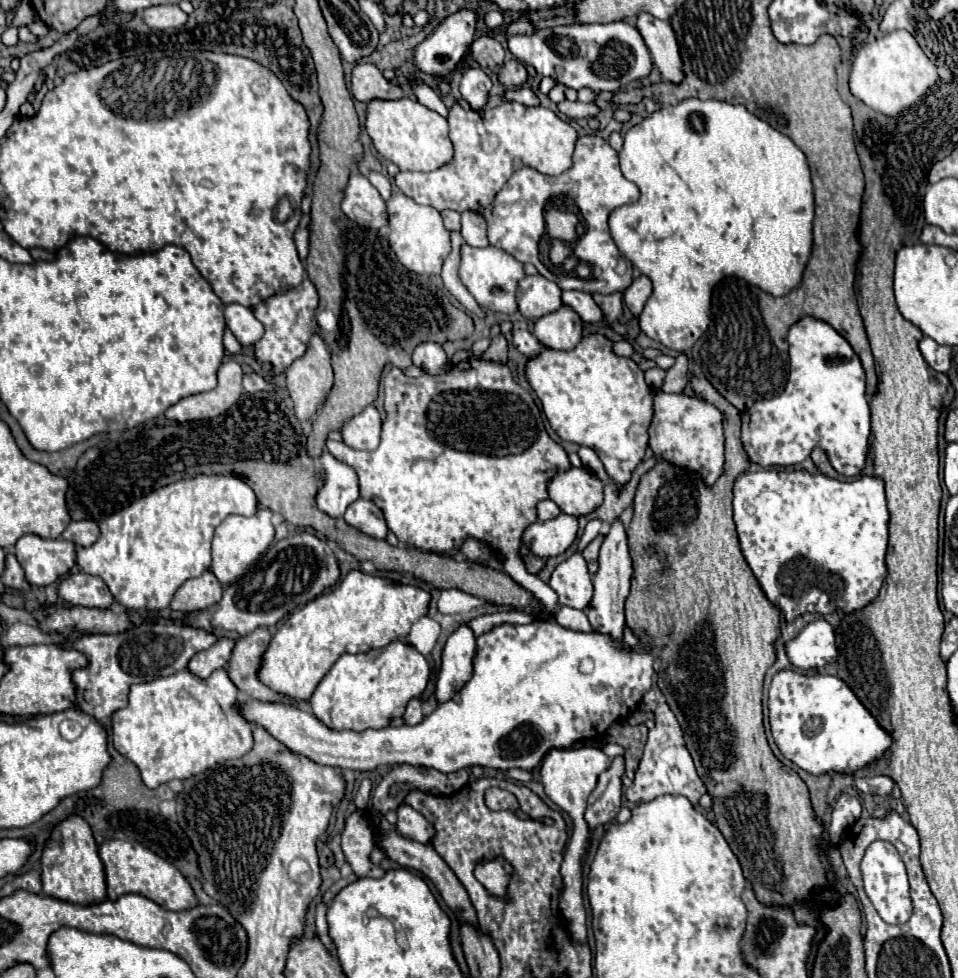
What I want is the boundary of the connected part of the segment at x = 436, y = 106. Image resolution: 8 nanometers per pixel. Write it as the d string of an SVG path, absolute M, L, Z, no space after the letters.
M420 82L420 84L414 86L414 94L416 94L416 100L418 100L420 104L424 104L426 108L430 108L430 110L442 114L442 116L448 114L448 108L446 108L444 102L440 100L440 96L434 94L434 90L432 90L430 86L426 86L424 82Z

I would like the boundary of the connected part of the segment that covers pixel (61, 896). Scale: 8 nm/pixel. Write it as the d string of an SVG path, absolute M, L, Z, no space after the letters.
M70 816L60 822L54 830L52 842L42 854L42 890L46 896L56 900L92 906L104 902L106 896L106 876L104 864L98 854L98 844L90 832L90 826L80 816Z

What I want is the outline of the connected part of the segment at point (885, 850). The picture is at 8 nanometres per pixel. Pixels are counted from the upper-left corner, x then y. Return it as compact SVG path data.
M874 842L864 854L862 860L862 878L864 878L864 890L868 898L872 900L874 908L886 920L888 924L904 924L912 914L912 900L910 900L910 886L906 878L904 862L900 860L900 854L896 848L892 848L890 842Z

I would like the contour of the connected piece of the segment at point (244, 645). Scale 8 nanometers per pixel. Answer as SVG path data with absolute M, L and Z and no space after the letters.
M256 628L248 636L240 638L234 646L232 658L228 662L228 674L230 680L240 688L240 692L248 698L256 698L262 702L282 702L282 704L294 704L304 706L308 700L292 700L290 696L272 692L268 686L264 686L258 680L258 670L264 658L264 652L272 640L272 634L268 628Z

